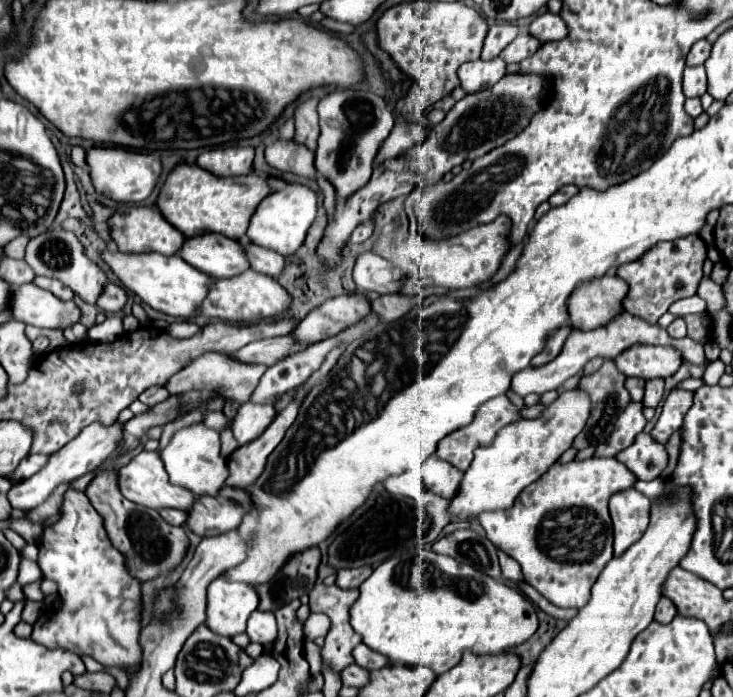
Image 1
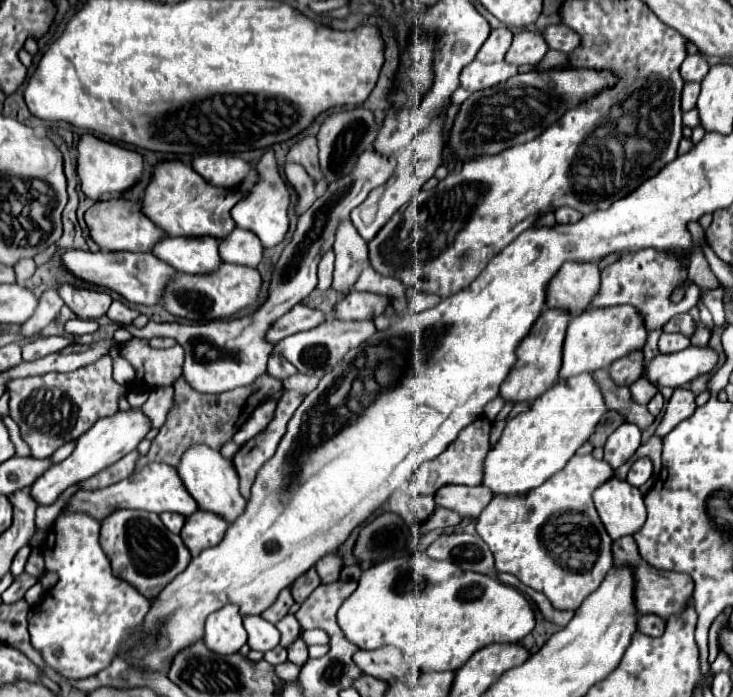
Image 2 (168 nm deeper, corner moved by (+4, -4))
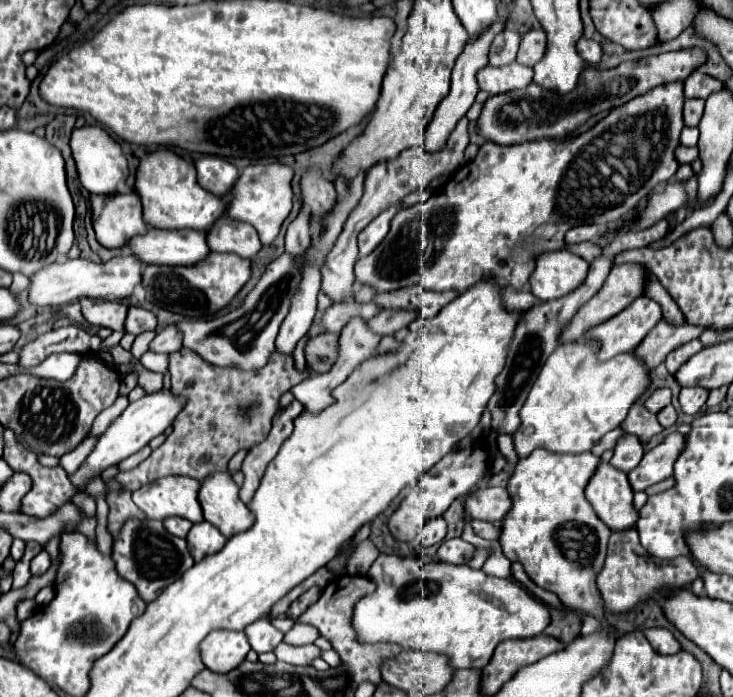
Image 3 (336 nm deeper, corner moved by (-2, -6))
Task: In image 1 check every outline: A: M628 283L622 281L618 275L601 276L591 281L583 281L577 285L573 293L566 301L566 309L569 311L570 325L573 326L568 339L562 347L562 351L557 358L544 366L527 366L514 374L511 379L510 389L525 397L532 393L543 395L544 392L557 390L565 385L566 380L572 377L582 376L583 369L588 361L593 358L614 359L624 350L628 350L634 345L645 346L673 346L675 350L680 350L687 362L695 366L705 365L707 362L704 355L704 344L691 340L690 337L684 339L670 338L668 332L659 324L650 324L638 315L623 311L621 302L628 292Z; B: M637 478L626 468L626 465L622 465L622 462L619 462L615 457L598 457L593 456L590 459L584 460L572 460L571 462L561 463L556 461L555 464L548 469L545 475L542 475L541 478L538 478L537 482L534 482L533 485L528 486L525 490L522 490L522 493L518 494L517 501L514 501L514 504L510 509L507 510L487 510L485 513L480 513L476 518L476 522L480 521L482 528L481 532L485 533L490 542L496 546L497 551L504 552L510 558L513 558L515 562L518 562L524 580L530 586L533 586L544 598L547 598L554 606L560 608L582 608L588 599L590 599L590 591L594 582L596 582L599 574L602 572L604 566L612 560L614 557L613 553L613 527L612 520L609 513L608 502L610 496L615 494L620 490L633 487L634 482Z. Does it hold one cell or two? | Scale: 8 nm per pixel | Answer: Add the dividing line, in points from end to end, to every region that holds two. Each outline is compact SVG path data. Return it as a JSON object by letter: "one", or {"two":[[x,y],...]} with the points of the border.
{"A":{"two":[[622,311],[616,313],[603,325],[594,329],[573,328]]},"B":"one"}

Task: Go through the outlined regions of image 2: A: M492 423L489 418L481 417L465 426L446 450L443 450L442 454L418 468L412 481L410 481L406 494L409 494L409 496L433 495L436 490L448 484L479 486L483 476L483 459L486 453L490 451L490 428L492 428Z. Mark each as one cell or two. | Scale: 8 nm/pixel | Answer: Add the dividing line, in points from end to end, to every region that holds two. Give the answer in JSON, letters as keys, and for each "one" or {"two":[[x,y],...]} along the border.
{"A":"one"}

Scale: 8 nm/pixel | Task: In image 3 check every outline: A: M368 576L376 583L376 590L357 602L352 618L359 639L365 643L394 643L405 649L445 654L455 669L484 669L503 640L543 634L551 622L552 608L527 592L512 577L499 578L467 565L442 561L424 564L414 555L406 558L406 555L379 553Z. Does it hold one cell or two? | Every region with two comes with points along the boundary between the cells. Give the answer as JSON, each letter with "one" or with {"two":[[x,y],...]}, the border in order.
{"A":"one"}

